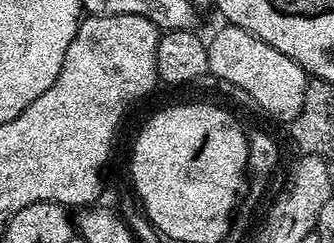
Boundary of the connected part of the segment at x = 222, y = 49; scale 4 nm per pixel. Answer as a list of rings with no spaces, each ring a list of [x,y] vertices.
[[[224,25],[213,39],[207,40],[208,69],[224,83],[245,91],[262,110],[273,115],[284,125],[291,124],[298,113],[302,113],[302,101],[306,101],[306,85],[309,74],[286,57],[286,53],[278,53],[274,45],[251,35],[246,29]]]

